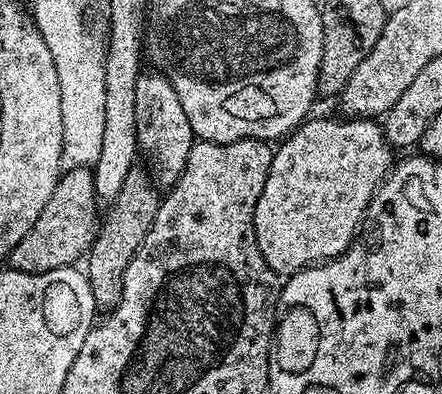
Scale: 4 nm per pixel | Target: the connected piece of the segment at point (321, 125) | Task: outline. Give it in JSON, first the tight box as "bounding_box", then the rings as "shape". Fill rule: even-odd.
{"bounding_box":[254,118,394,277],"shape":[[[309,118],[272,152],[270,173],[254,209],[254,233],[266,265],[278,277],[338,258],[355,239],[373,193],[394,166],[393,148],[388,146],[383,126],[375,118],[340,119]]]}

